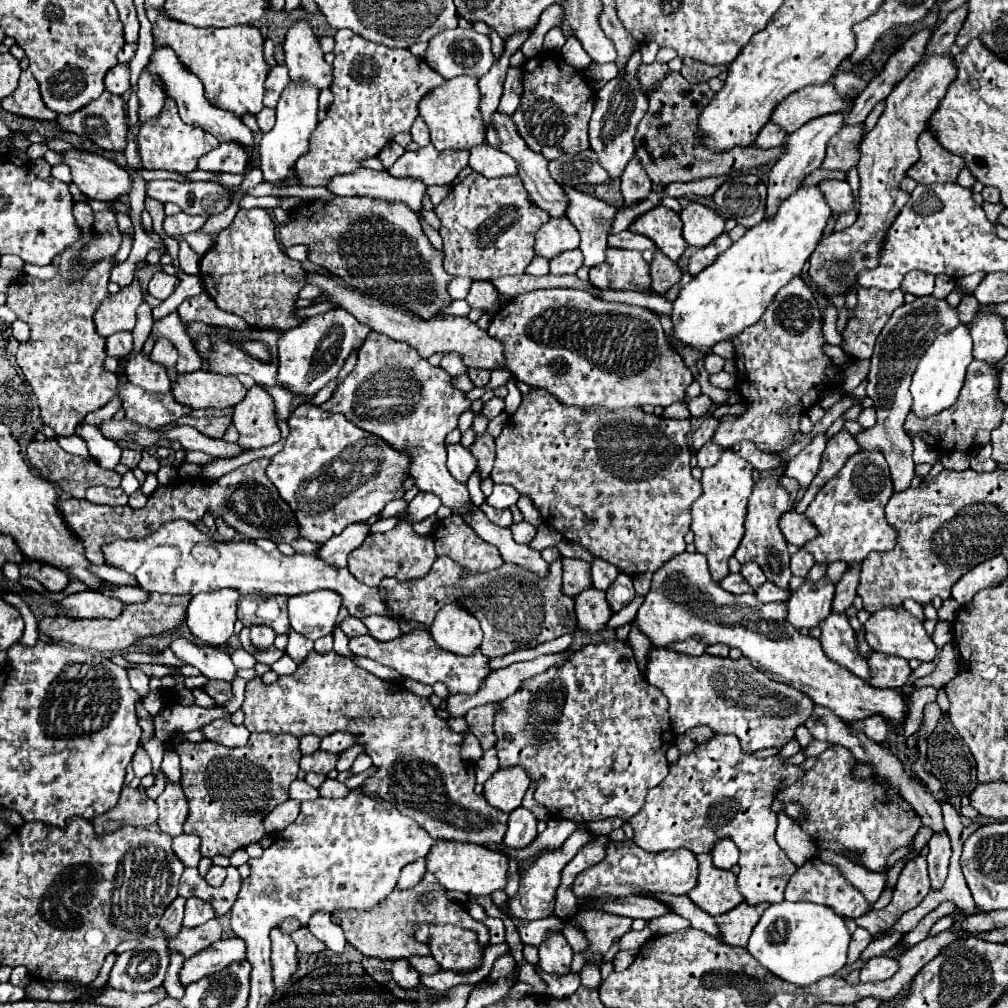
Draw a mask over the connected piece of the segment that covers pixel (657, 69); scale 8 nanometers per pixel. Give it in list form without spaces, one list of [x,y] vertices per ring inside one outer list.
[[[654,62],[654,66],[640,66],[638,72],[636,72],[638,82],[640,82],[640,88],[642,88],[642,92],[644,92],[646,96],[648,96],[648,94],[654,90],[654,86],[656,86],[658,82],[662,82],[668,74],[670,74],[668,64],[660,64],[660,62]]]

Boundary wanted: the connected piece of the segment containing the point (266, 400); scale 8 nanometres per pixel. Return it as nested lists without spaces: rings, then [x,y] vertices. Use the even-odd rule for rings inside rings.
[[[258,384],[246,392],[246,398],[240,404],[236,404],[232,420],[240,434],[238,446],[242,450],[258,450],[280,440],[280,428],[274,416],[274,400]]]

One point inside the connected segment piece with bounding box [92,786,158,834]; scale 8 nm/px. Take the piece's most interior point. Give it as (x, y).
(135, 808)

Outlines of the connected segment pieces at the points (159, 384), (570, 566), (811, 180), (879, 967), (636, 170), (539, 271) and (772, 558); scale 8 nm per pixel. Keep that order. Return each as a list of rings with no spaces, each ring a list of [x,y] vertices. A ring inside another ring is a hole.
[[[136,352],[126,362],[126,376],[132,384],[144,388],[146,392],[168,392],[170,390],[170,378],[166,374],[166,368],[150,356]]]
[[[562,558],[564,562],[564,578],[562,578],[562,592],[570,598],[578,596],[582,590],[592,586],[590,578],[590,564],[584,560]]]
[[[822,168],[814,170],[806,180],[804,180],[804,186],[816,186],[820,180],[824,178],[838,178],[838,180],[846,180],[846,172],[826,172]]]
[[[876,956],[866,962],[866,966],[860,970],[860,980],[862,982],[880,982],[888,980],[898,972],[898,960],[894,958],[884,958]]]
[[[636,156],[630,160],[630,164],[626,166],[626,170],[620,178],[620,190],[622,190],[624,206],[634,206],[634,204],[646,200],[648,194],[652,192],[652,182],[646,176],[646,172],[642,170]]]
[[[534,258],[534,260],[528,264],[528,268],[526,268],[524,274],[546,276],[546,274],[548,274],[548,260],[546,260],[546,258]]]
[[[776,466],[776,468],[772,468],[772,472],[774,472],[774,476],[758,478],[754,482],[754,490],[748,498],[748,514],[746,514],[746,522],[744,522],[746,532],[744,532],[744,538],[734,556],[740,564],[756,562],[770,582],[778,584],[780,588],[788,588],[788,582],[792,578],[792,572],[788,566],[790,554],[786,548],[786,540],[778,528],[778,520],[782,514],[786,514],[794,508],[794,500],[784,490],[784,486],[780,486],[780,478],[784,476],[784,466]]]

